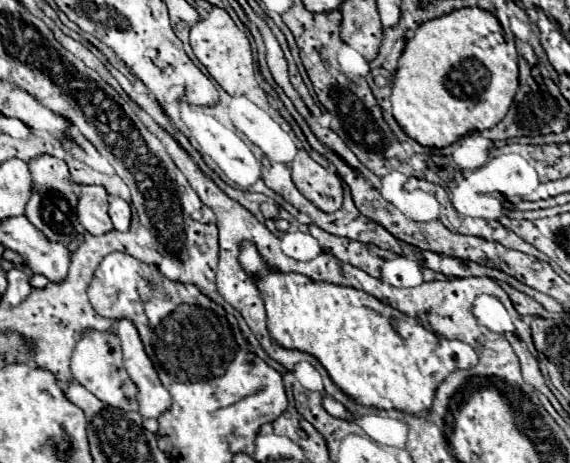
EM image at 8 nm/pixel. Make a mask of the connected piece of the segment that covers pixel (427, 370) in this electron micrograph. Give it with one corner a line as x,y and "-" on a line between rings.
243,241
239,245
239,263
255,279
255,285
263,297
267,309
267,329
279,347
297,349
315,357
331,381
355,403
363,407
375,409
397,409
413,417
427,417
431,411
431,403
435,391
443,379
457,369
471,369
477,365
477,353
471,345
445,339
429,329
425,329
415,317
409,317
391,305
367,295
365,291
357,291
353,287
339,287
333,283
317,283
301,273
281,273
267,265
267,261
259,255
257,247
251,241

